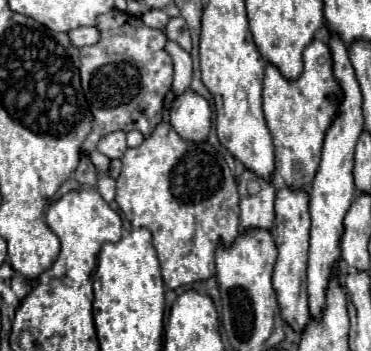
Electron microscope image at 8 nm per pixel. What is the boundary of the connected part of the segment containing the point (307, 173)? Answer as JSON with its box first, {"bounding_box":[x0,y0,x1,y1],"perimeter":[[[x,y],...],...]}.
{"bounding_box":[263,40,343,190],"perimeter":[[[313,40],[303,54],[305,70],[297,80],[285,80],[281,72],[267,64],[263,82],[263,112],[275,146],[275,172],[291,190],[307,190],[321,162],[325,134],[339,114],[343,90],[333,76],[331,50],[323,40]]]}

